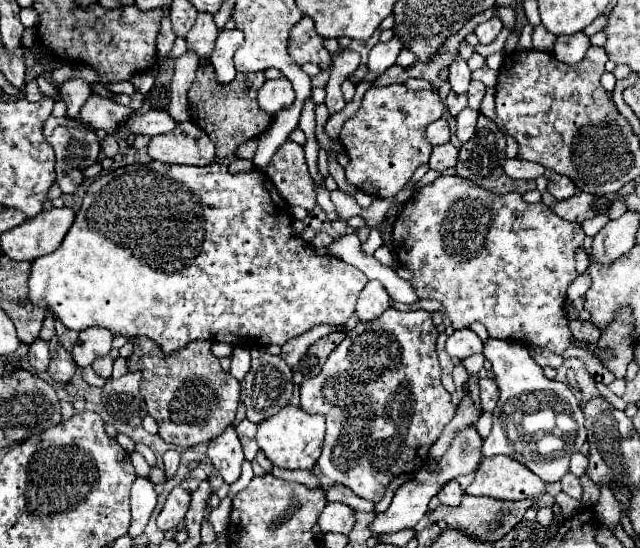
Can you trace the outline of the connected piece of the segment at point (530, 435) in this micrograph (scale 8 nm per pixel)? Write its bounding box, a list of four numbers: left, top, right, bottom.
[482,337,586,483]

